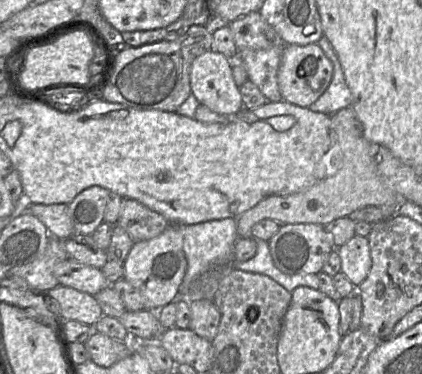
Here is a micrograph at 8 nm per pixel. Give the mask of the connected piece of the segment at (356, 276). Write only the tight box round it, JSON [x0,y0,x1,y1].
[336,235,372,288]

